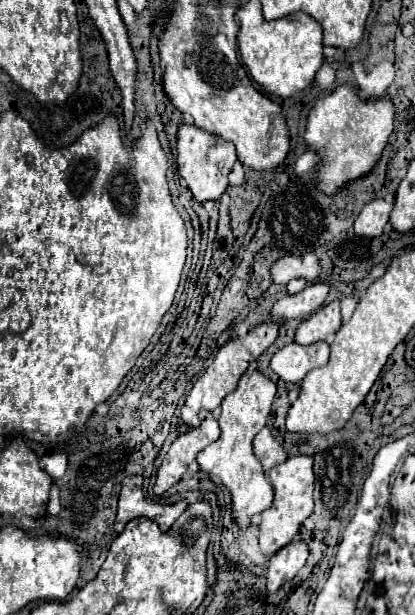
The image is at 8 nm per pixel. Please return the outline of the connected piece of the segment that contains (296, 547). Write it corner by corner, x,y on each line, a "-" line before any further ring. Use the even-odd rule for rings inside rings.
292,541
288,547
282,547
276,555
270,557
268,565
268,591
274,593
282,587
284,581
296,577
308,559
308,545
304,541

